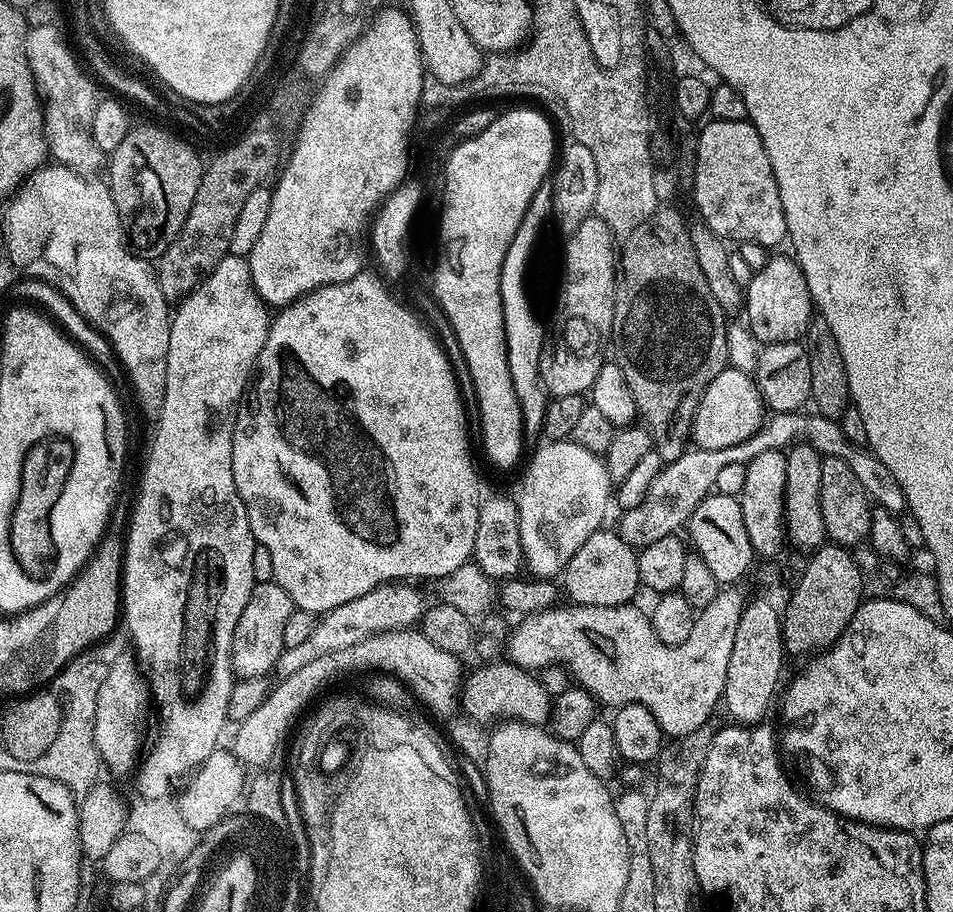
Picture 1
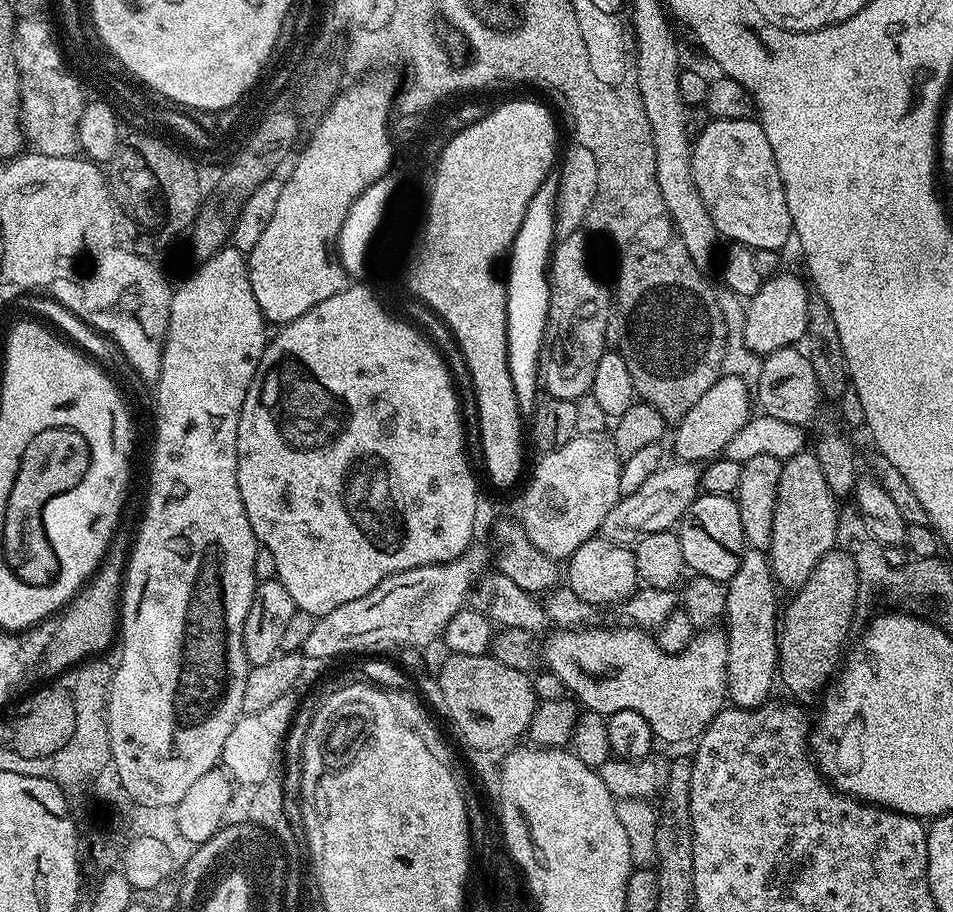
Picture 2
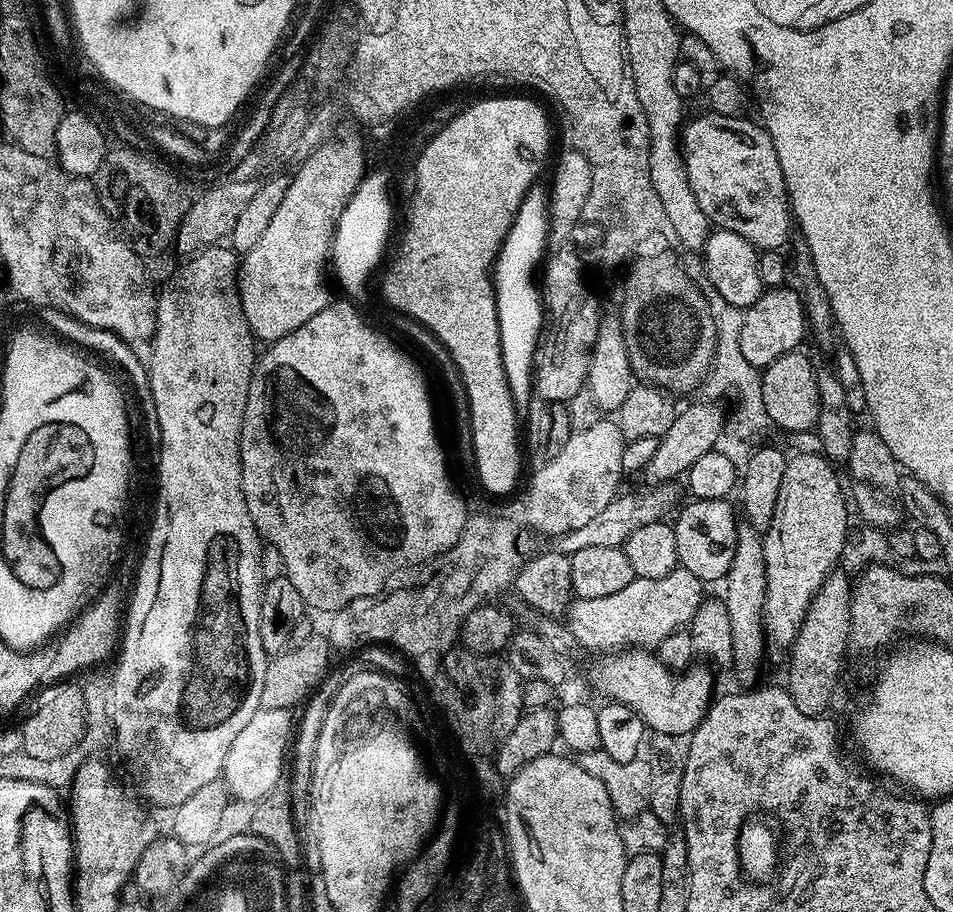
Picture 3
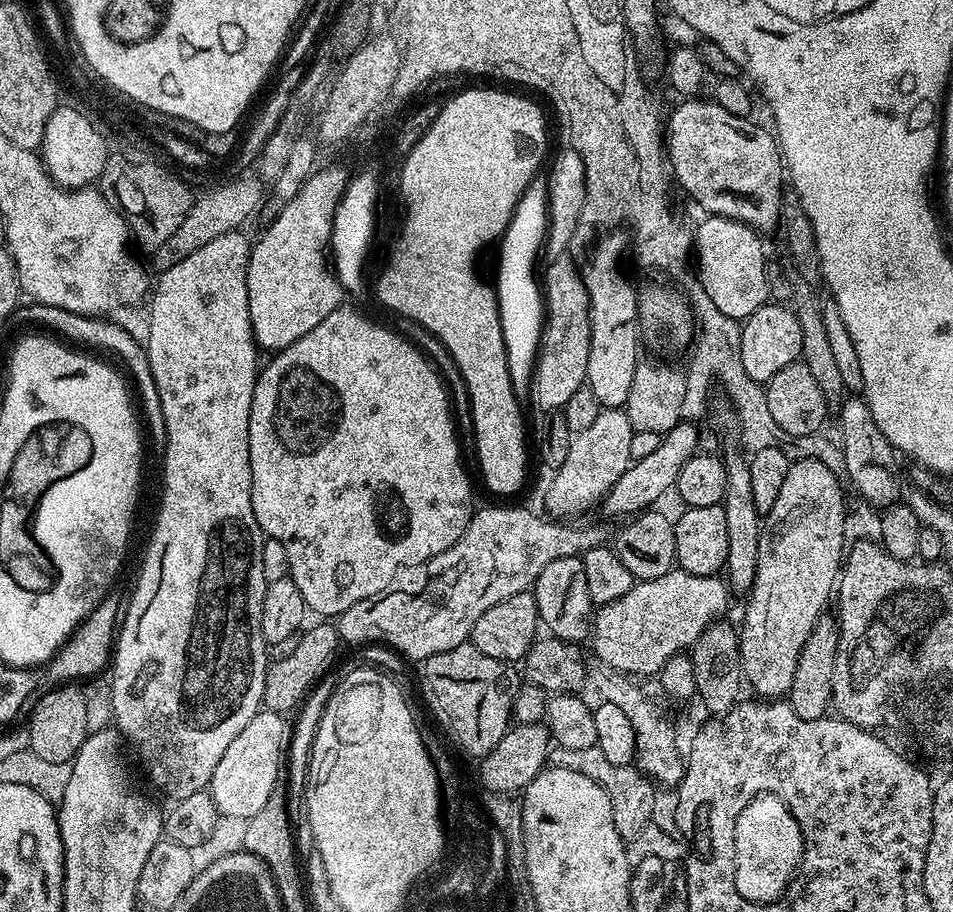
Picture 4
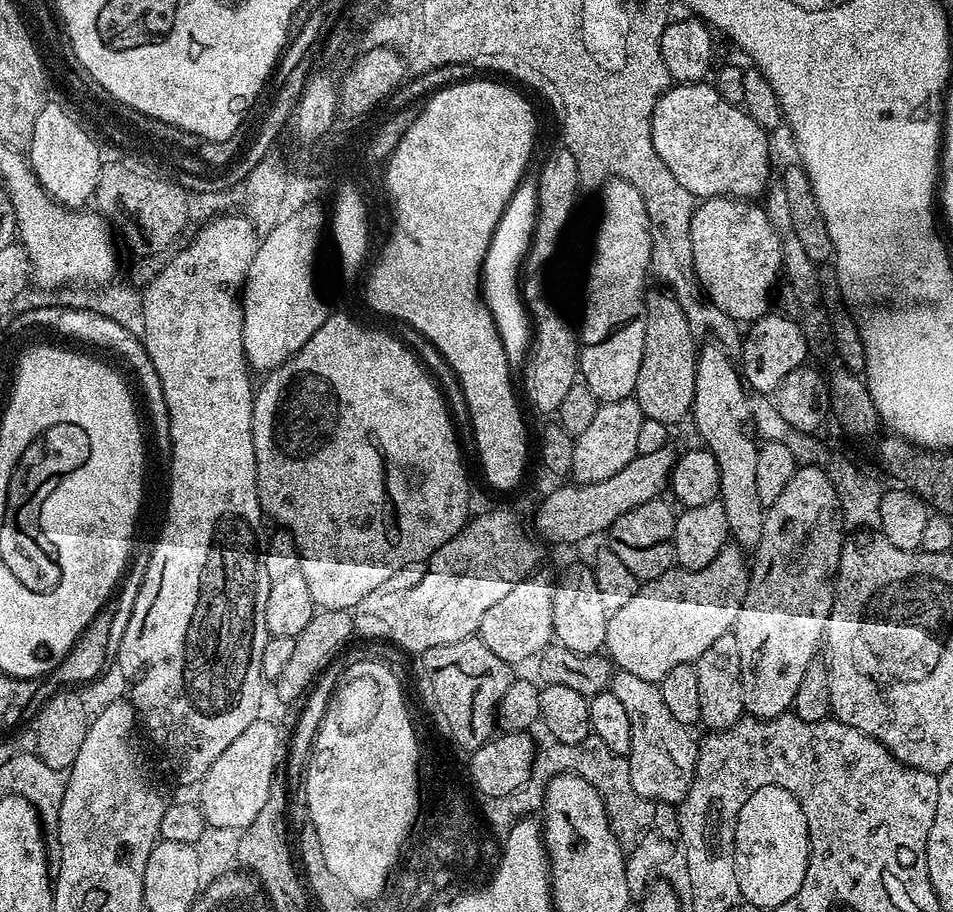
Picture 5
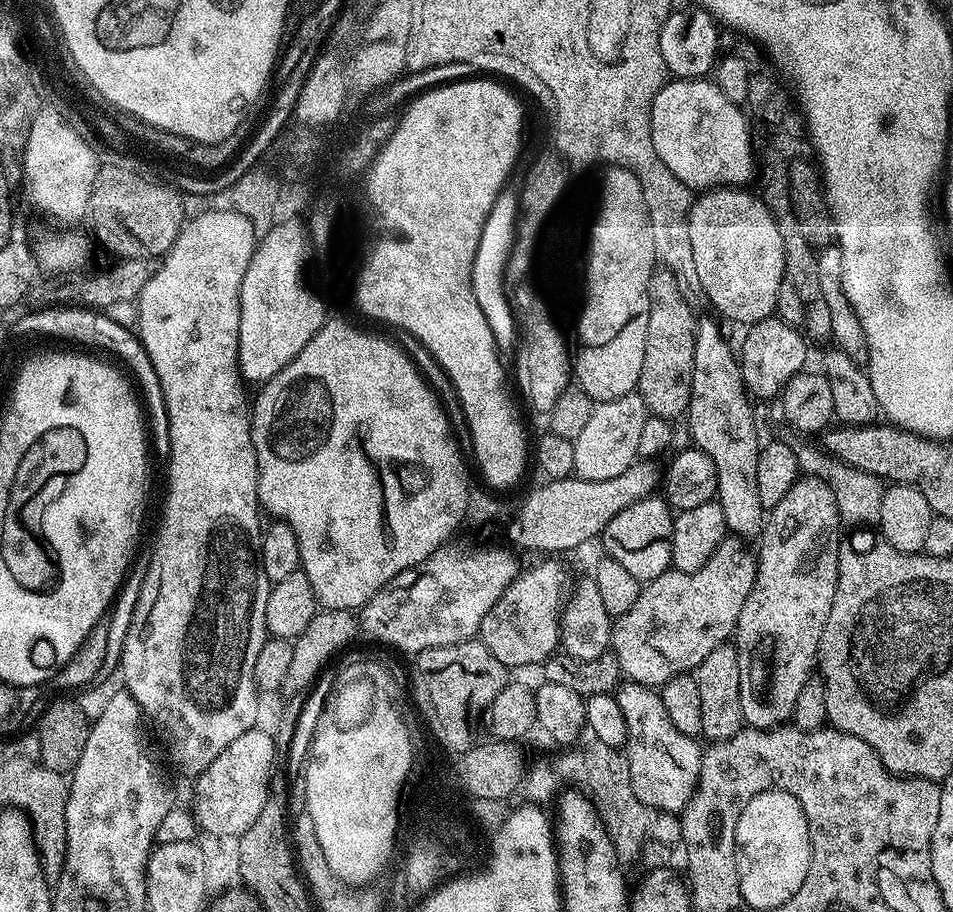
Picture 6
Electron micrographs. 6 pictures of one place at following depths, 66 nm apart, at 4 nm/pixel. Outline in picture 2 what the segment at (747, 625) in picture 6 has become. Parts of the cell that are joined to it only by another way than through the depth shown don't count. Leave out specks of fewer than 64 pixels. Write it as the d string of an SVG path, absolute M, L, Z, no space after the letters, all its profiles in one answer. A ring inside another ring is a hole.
M805 450L783 461L774 506L772 541L766 549L772 573L781 589L800 588L821 558L837 547L836 531L840 528L840 516L836 513L836 504L837 497L833 496L830 486L826 486L826 477L822 474L822 466L818 466L815 451Z

